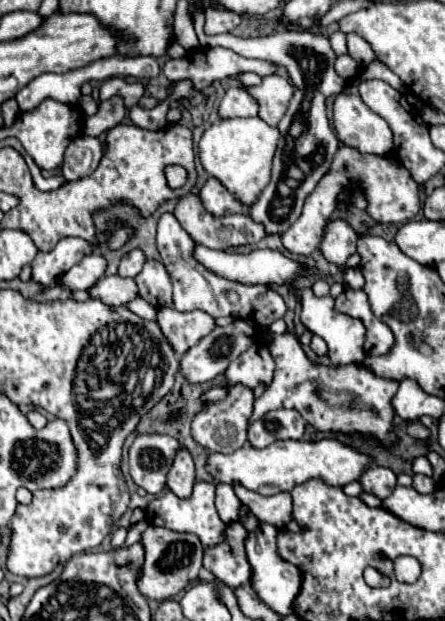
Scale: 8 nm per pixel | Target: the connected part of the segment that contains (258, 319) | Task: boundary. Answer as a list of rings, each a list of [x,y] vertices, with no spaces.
[[[163,213],[161,219],[159,219],[157,249],[163,257],[163,265],[169,271],[169,277],[171,277],[171,283],[173,283],[173,307],[177,311],[201,309],[215,319],[235,315],[235,317],[251,323],[259,333],[269,331],[269,325],[275,319],[281,319],[285,315],[285,301],[271,287],[265,287],[265,285],[247,287],[247,285],[241,285],[241,283],[235,283],[235,281],[227,281],[223,277],[217,277],[211,271],[207,271],[203,265],[199,265],[193,259],[195,241],[181,227],[181,223],[175,219],[173,213]]]

